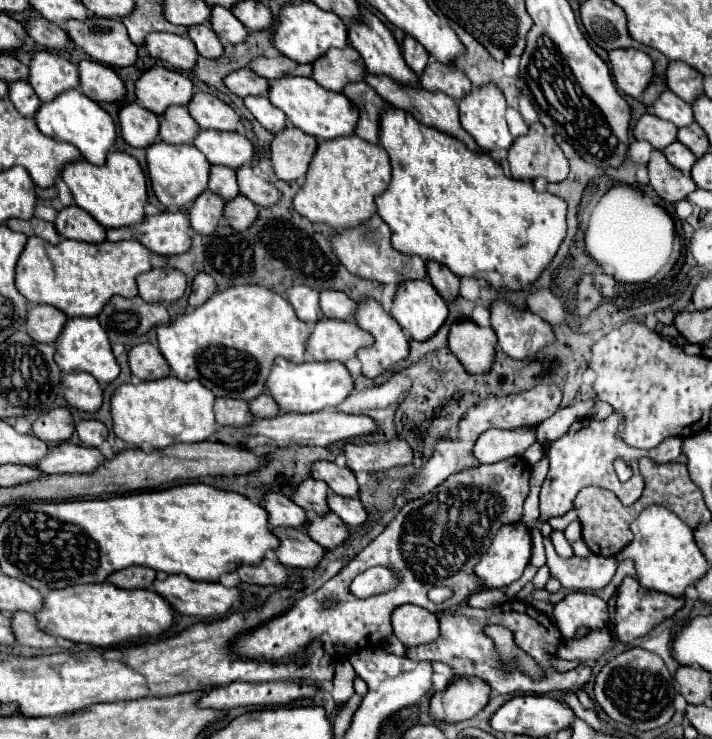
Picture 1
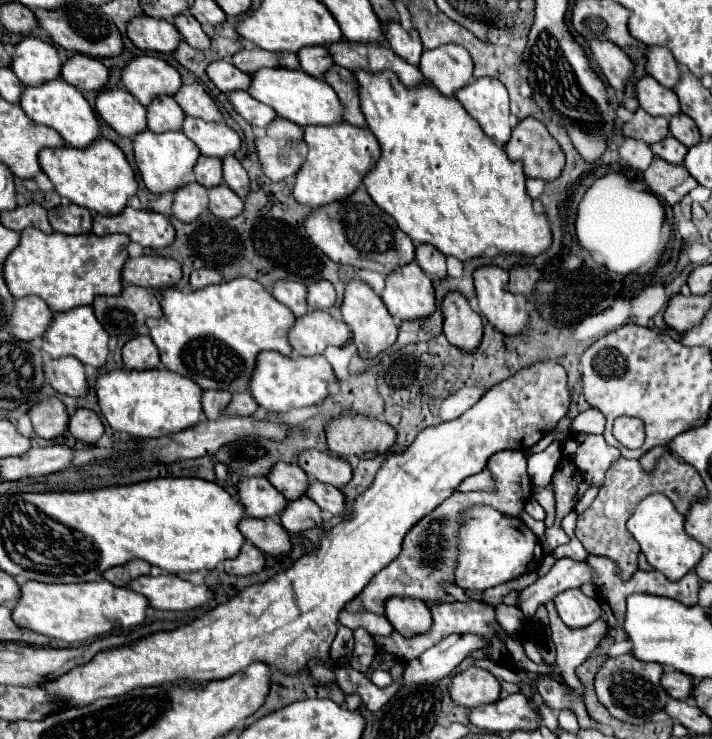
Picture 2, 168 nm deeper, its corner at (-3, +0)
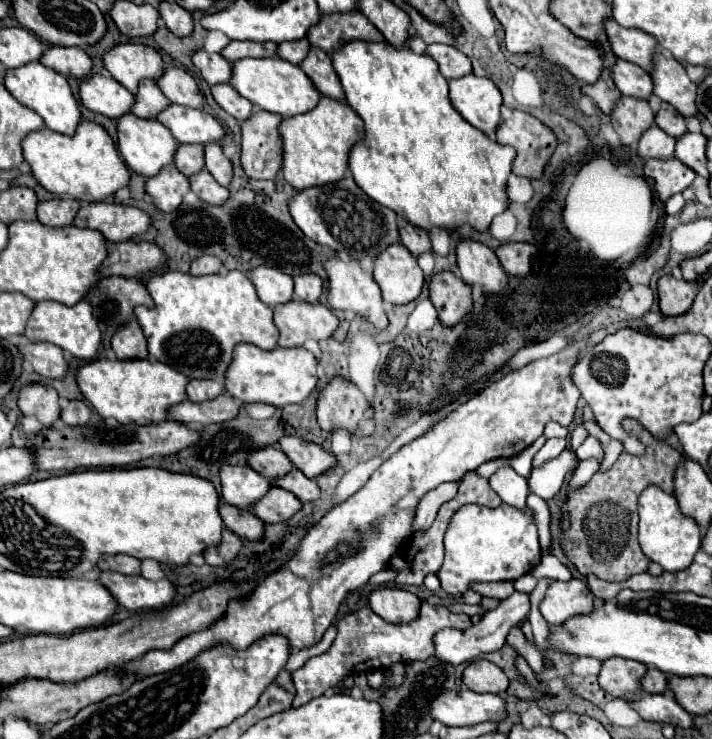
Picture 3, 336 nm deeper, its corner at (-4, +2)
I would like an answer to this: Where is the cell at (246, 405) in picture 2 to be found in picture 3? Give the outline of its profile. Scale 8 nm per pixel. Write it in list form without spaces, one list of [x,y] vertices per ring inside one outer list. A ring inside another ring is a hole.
[[[220,394],[220,398],[206,402],[190,402],[184,400],[178,406],[168,408],[168,418],[174,422],[182,422],[190,428],[200,428],[212,422],[224,422],[238,414],[240,402],[230,398],[228,394]]]

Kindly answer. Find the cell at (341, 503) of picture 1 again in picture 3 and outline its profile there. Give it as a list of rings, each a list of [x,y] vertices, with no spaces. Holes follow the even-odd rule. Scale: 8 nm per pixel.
[[[290,470],[286,476],[276,478],[276,480],[268,480],[272,486],[280,486],[288,492],[292,492],[296,498],[300,498],[300,502],[310,502],[316,500],[320,496],[320,488],[316,486],[314,480],[306,478],[304,474],[300,474],[300,470]]]

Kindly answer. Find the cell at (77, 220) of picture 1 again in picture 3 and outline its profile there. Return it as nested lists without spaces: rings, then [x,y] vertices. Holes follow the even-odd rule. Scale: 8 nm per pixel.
[[[52,198],[38,204],[36,216],[38,216],[38,222],[46,226],[70,226],[78,208],[80,208],[78,200]]]

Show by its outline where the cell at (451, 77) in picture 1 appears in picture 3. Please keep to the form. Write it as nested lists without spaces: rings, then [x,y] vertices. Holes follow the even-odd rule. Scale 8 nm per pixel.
[[[430,44],[426,48],[426,54],[432,56],[438,66],[440,72],[446,80],[452,78],[460,78],[472,72],[472,64],[468,62],[468,56],[464,56],[460,50],[456,50],[454,46],[446,46],[446,44]]]

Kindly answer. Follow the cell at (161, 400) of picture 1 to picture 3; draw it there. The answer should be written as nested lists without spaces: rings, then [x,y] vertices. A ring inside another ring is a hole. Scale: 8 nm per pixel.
[[[96,358],[78,366],[76,372],[78,388],[82,390],[84,398],[96,408],[102,418],[116,418],[120,424],[148,424],[148,422],[162,422],[168,418],[168,408],[182,402],[184,382],[188,378],[170,366],[156,362],[156,360],[106,360]]]

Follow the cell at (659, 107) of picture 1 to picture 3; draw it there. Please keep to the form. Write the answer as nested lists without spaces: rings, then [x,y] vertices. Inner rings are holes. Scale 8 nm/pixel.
[[[616,60],[616,64],[612,66],[612,80],[624,96],[634,96],[644,100],[652,96],[652,80],[648,72],[632,62]]]

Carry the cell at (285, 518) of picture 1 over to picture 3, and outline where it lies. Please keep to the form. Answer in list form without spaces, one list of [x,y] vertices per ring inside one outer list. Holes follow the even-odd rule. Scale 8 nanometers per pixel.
[[[222,466],[220,484],[222,498],[236,508],[252,506],[256,498],[262,498],[272,488],[270,482],[256,474],[250,466]]]

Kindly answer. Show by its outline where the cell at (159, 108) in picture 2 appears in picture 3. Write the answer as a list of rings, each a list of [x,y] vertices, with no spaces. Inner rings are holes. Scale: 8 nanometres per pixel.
[[[152,78],[140,80],[138,94],[134,98],[136,98],[136,102],[130,112],[140,118],[156,118],[156,114],[160,110],[164,110],[164,106],[168,106],[168,98],[164,98],[164,94],[160,94],[160,88],[156,86],[156,82]]]

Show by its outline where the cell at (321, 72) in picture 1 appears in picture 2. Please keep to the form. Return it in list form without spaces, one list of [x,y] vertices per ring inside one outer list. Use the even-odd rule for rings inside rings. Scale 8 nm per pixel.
[[[325,46],[303,48],[303,52],[299,52],[299,62],[301,62],[301,70],[305,70],[315,78],[323,78],[325,72],[331,68],[331,64],[335,64]]]

